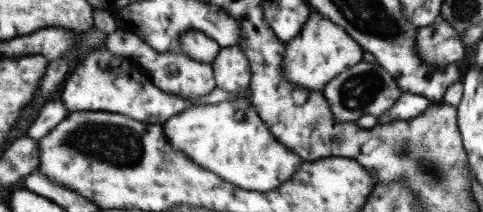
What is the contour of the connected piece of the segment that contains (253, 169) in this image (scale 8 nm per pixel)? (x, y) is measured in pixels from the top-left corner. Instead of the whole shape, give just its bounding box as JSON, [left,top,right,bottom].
[159,98,302,192]

